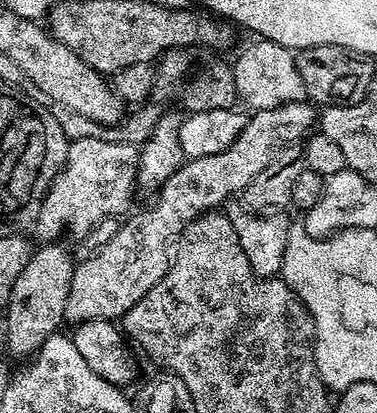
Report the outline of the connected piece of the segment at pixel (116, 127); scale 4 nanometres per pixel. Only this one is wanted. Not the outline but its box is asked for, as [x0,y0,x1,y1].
[56,47,237,145]

